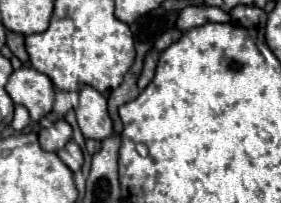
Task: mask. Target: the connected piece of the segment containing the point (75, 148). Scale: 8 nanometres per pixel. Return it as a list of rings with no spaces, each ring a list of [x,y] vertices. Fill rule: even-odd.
[[[70,140],[70,142],[58,152],[58,156],[62,158],[62,162],[64,162],[72,172],[78,172],[80,166],[82,166],[82,162],[84,162],[82,150],[80,150],[80,146],[78,146],[74,140]]]

